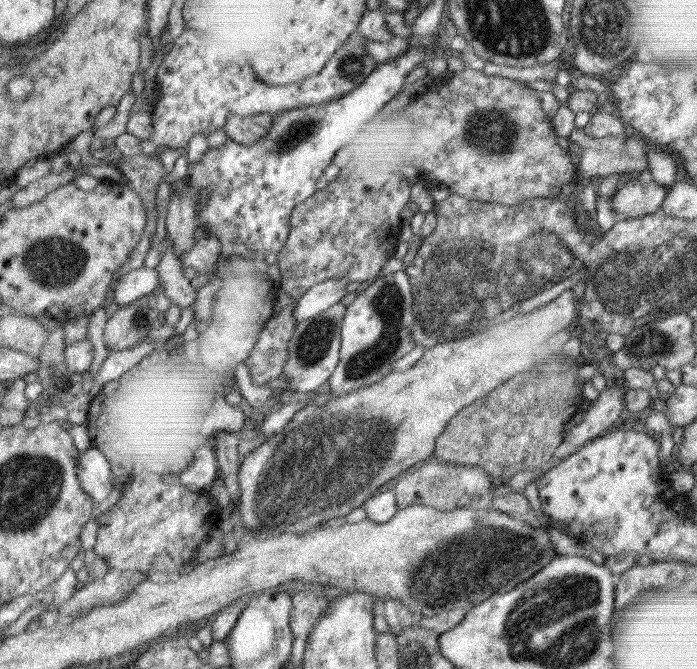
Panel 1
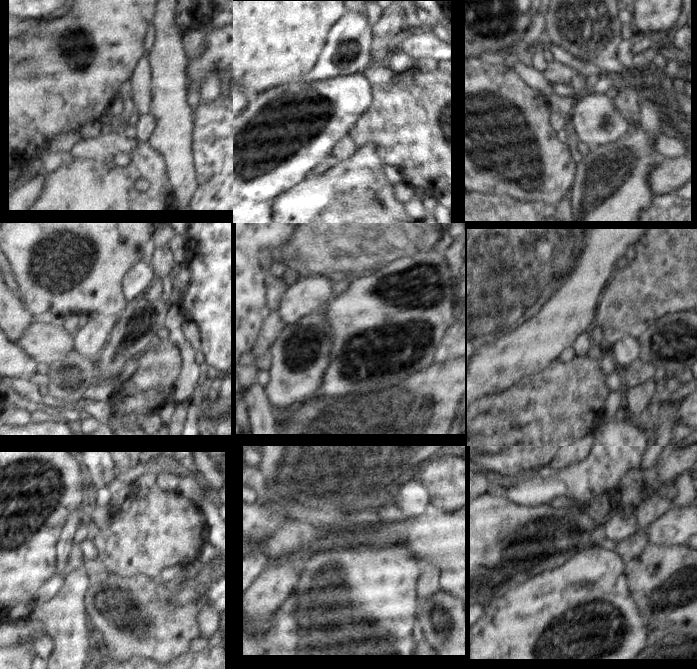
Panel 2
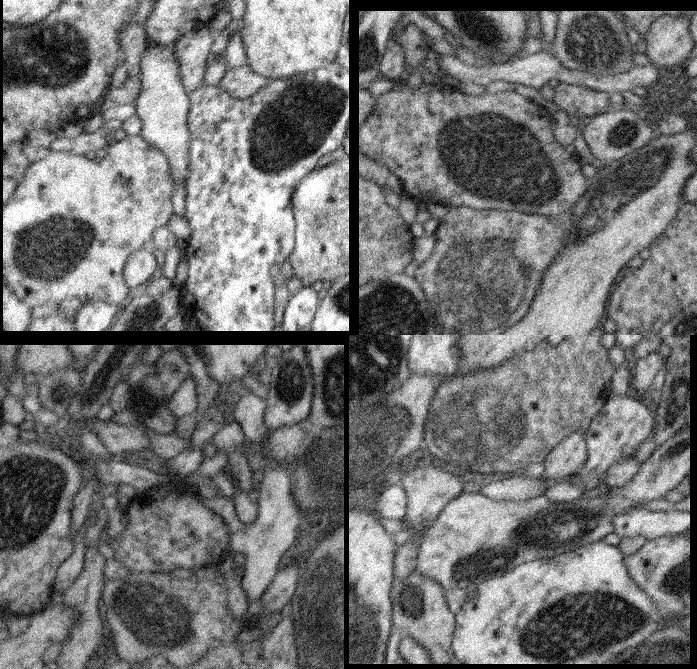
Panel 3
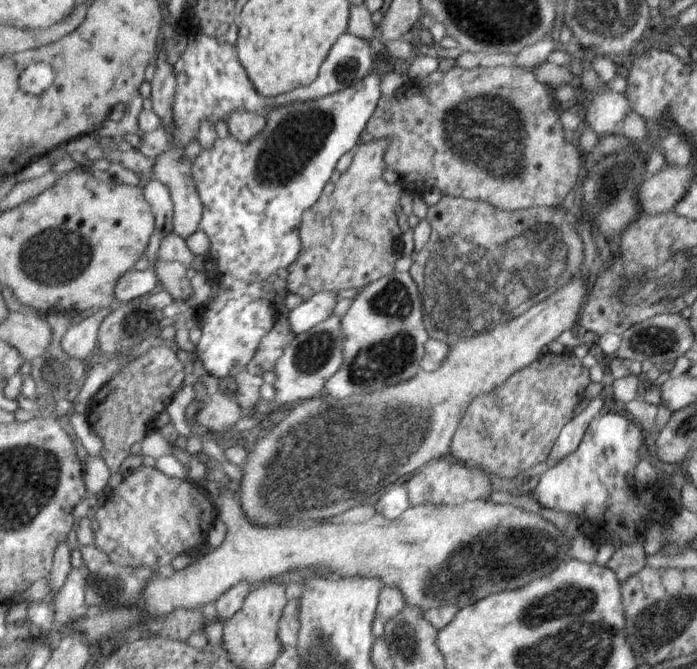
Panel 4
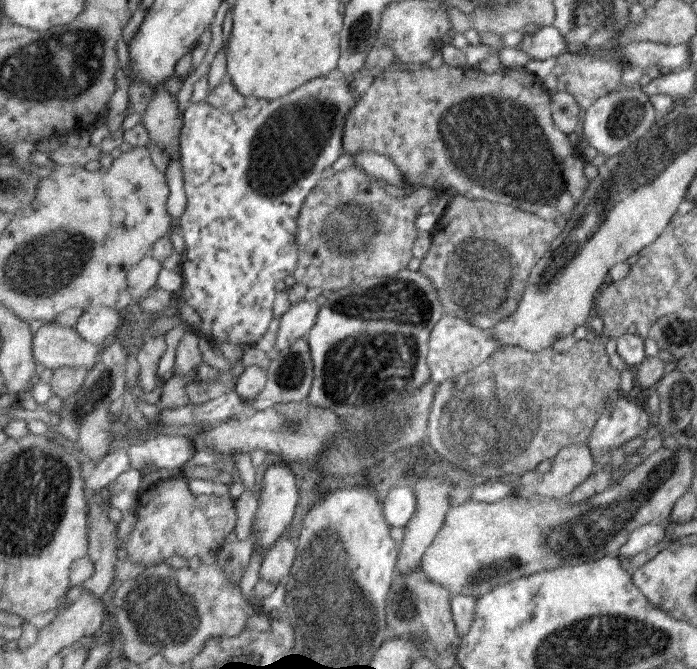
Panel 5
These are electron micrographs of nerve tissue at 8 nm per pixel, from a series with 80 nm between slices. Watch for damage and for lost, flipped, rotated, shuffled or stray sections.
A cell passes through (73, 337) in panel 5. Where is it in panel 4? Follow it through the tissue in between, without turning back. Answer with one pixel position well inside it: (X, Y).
(32, 336)

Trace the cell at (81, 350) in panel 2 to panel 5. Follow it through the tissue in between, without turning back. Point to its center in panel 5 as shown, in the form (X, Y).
(95, 326)

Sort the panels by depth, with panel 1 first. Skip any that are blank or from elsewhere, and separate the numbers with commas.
1, 4, 2, 3, 5

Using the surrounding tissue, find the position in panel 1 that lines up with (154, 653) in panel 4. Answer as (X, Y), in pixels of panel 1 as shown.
(160, 658)

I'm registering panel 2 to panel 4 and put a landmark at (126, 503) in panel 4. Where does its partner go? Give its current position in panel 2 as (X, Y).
(122, 518)

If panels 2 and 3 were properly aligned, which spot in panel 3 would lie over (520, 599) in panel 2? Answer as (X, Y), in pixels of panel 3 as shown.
(504, 588)

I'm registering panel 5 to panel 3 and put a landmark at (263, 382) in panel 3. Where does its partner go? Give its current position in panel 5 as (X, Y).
(266, 367)

